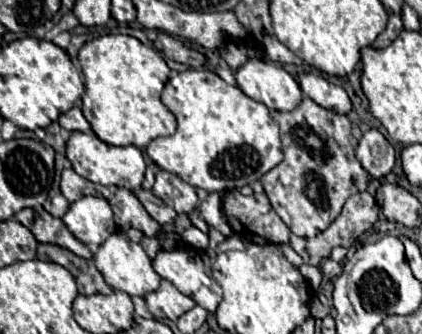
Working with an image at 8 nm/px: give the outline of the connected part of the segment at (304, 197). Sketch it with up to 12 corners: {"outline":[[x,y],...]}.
{"outline":[[273,111],[285,157],[261,183],[315,237],[369,185],[345,115]]}

